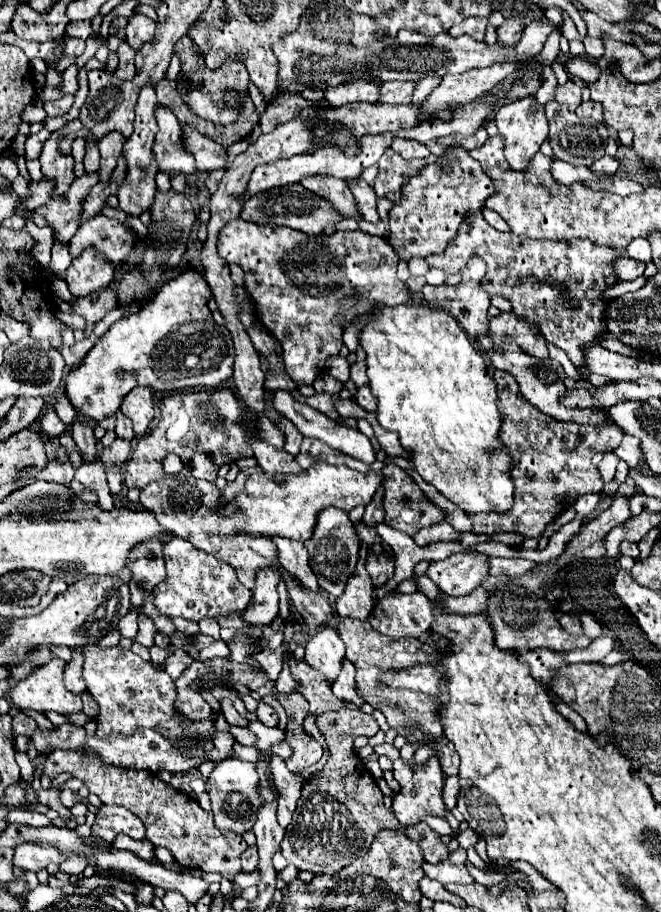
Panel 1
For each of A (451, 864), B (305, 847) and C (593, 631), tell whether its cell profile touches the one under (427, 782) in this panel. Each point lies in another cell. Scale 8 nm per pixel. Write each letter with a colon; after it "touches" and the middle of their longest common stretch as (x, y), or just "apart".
A: apart
B: touches (400, 822)
C: apart

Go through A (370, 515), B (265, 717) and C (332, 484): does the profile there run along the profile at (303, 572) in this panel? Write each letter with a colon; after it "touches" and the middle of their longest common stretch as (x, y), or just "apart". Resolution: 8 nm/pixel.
A: apart
B: apart
C: touches (288, 537)

